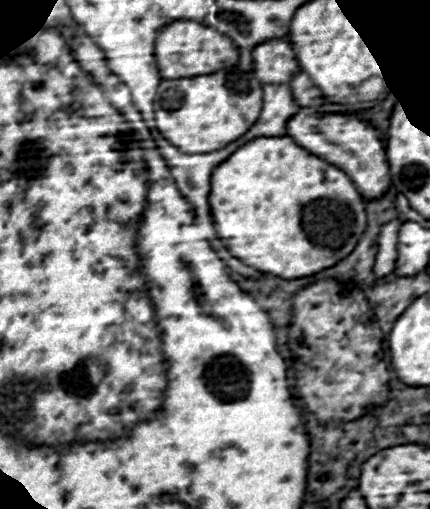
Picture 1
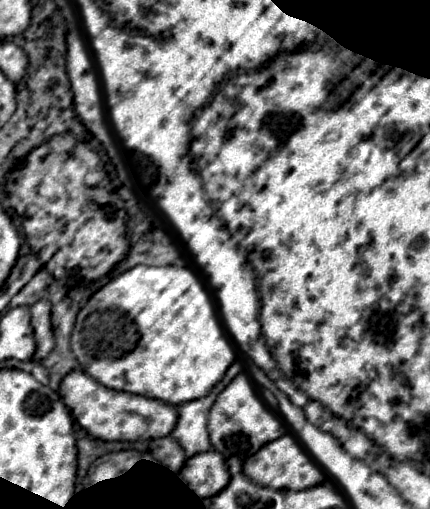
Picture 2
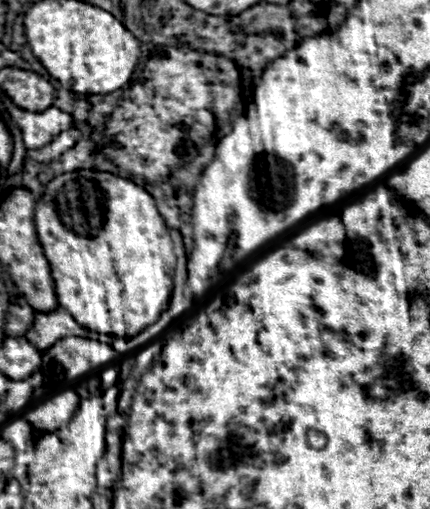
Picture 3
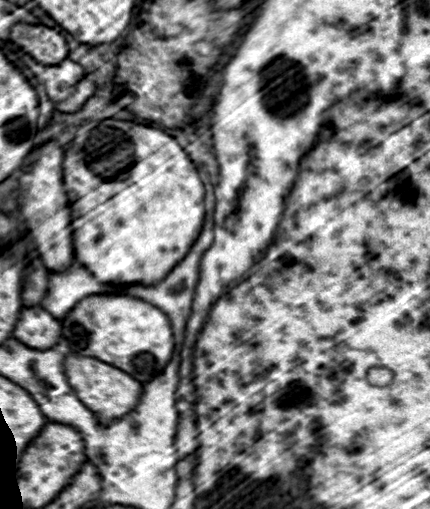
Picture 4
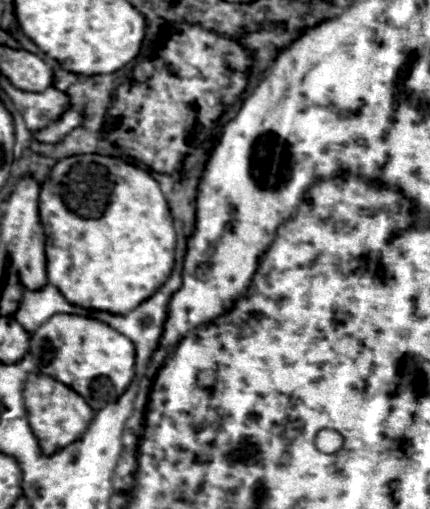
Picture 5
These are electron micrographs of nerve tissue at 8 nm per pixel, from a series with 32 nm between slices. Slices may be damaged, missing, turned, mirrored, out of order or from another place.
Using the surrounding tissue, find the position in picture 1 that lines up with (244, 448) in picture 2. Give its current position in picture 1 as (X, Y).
(230, 75)

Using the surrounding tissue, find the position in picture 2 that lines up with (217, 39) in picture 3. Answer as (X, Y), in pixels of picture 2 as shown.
(30, 133)

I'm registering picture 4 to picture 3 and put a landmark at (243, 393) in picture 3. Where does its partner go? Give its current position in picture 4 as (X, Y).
(303, 346)

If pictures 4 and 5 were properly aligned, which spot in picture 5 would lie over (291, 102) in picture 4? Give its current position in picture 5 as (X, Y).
(274, 175)

